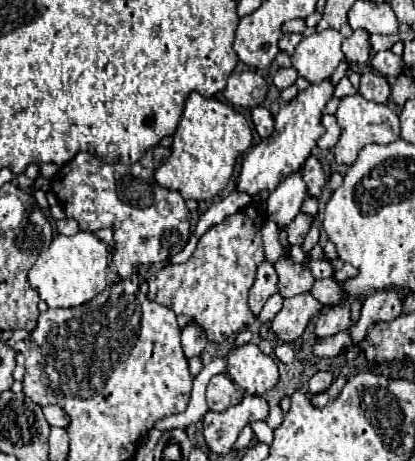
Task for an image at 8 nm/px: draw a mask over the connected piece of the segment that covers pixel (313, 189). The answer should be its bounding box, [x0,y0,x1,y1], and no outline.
[302,156,326,198]

